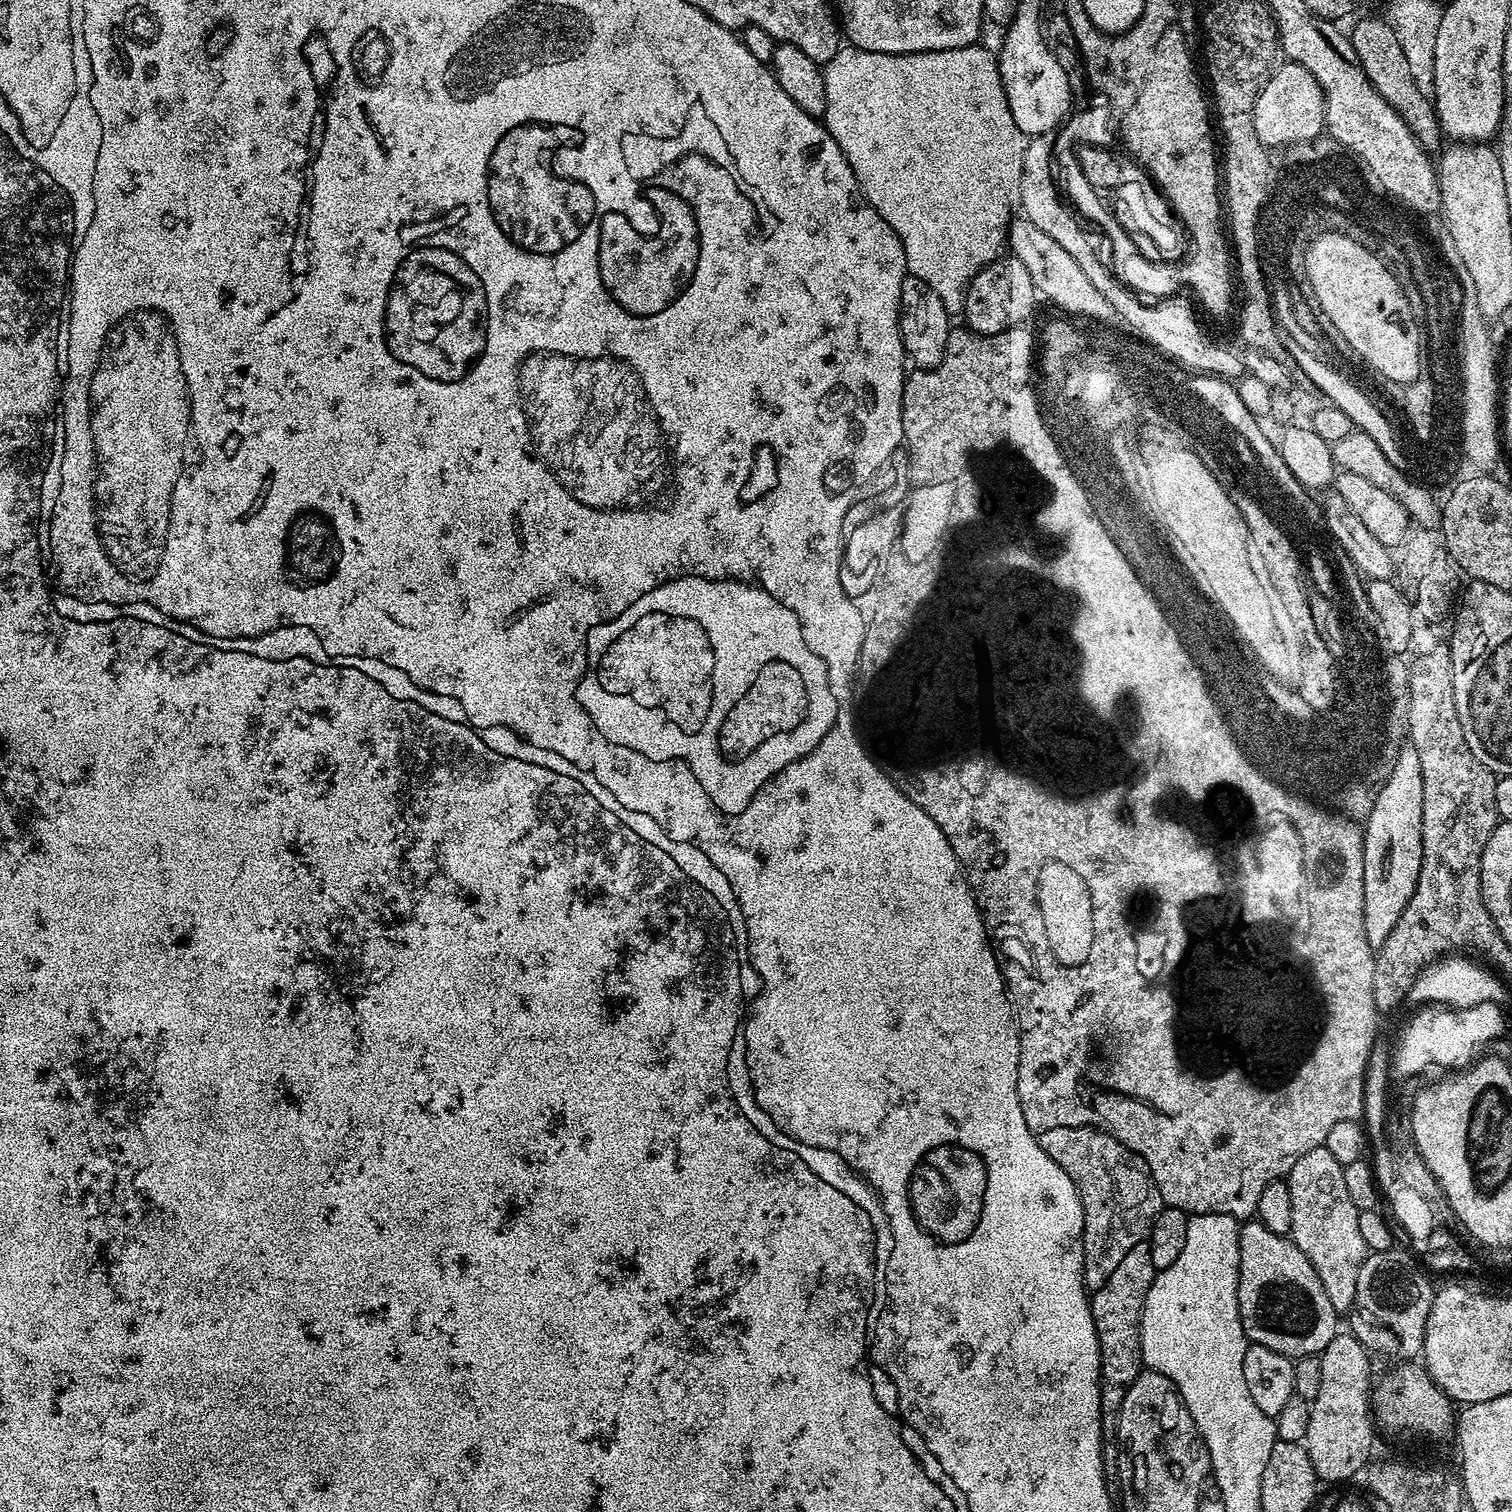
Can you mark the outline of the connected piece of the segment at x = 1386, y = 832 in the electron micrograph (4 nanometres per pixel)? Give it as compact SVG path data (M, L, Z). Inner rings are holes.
M1411 742L1405 743L1398 752L1393 769L1366 819L1363 833L1364 937L1369 948L1379 950L1398 918L1402 918L1402 910L1406 910L1422 870L1422 762L1418 762L1418 750L1414 750Z

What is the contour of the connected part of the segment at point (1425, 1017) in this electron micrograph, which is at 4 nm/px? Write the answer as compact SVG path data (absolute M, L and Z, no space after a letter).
M1496 1003L1476 1004L1462 1009L1433 1004L1417 1009L1391 1049L1389 1077L1394 1080L1410 1078L1430 1066L1452 1068L1448 1070L1469 1067L1483 1053L1482 1048L1486 1044L1505 1032L1508 1022L1504 1010Z

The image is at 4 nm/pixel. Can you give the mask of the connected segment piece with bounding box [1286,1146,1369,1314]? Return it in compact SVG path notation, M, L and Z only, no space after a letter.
M1323 1146L1302 1154L1286 1177L1290 1186L1290 1199L1294 1209L1294 1226L1291 1240L1310 1258L1310 1266L1318 1270L1326 1298L1338 1314L1351 1313L1358 1294L1358 1270L1369 1251L1362 1242L1362 1230L1358 1227L1359 1210L1354 1206L1346 1190L1344 1165Z

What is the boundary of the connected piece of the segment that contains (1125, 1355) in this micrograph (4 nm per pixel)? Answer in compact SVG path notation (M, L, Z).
M1145 1242L1134 1246L1126 1258L1106 1278L1103 1288L1091 1293L1094 1330L1100 1347L1100 1445L1104 1459L1104 1481L1110 1486L1118 1480L1118 1445L1116 1442L1116 1415L1124 1401L1126 1390L1142 1370L1140 1358L1140 1319L1144 1296L1150 1290L1158 1269L1150 1258L1150 1246Z

